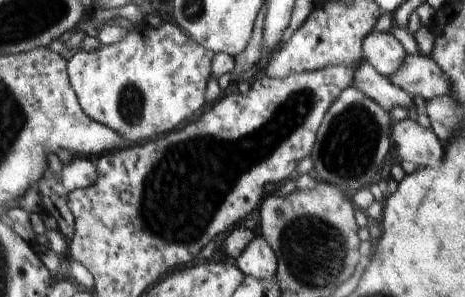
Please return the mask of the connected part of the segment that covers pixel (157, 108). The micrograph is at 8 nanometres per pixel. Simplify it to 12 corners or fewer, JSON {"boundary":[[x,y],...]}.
{"boundary":[[143,19],[77,51],[89,118],[139,145],[205,107],[213,52]]}

